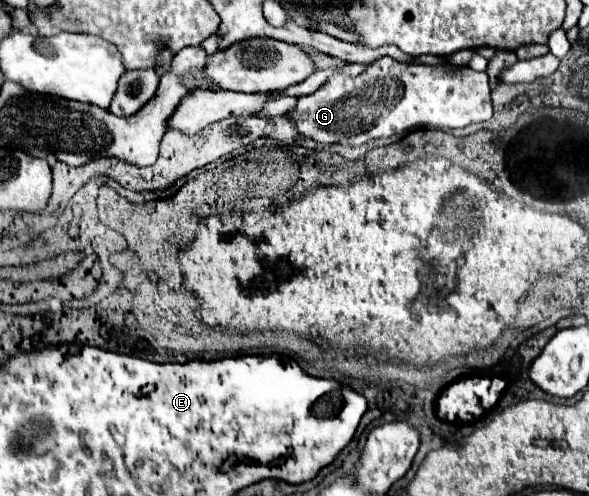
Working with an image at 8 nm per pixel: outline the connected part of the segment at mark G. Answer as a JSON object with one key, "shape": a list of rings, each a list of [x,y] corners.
{"shape":[[[380,57],[356,79],[334,75],[316,93],[298,97],[298,105],[288,117],[296,123],[300,135],[318,143],[362,145],[370,139],[390,137],[414,127],[460,129],[470,123],[488,121],[492,119],[492,99],[488,75],[470,67],[450,63],[416,65]]]}

